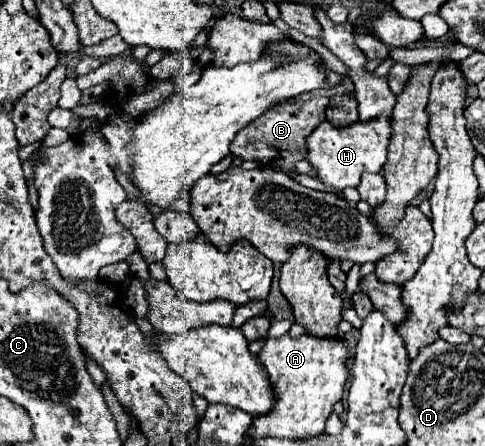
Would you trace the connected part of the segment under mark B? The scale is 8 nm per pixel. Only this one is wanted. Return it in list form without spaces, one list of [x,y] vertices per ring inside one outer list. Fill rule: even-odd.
[[[313,97],[303,103],[280,105],[269,109],[235,135],[235,141],[231,143],[231,153],[241,159],[257,159],[261,161],[261,165],[271,165],[283,173],[293,173],[295,161],[305,159],[305,137],[327,119],[325,117],[327,107],[329,107],[327,97]],[[291,153],[303,153],[303,155],[291,155]]]

